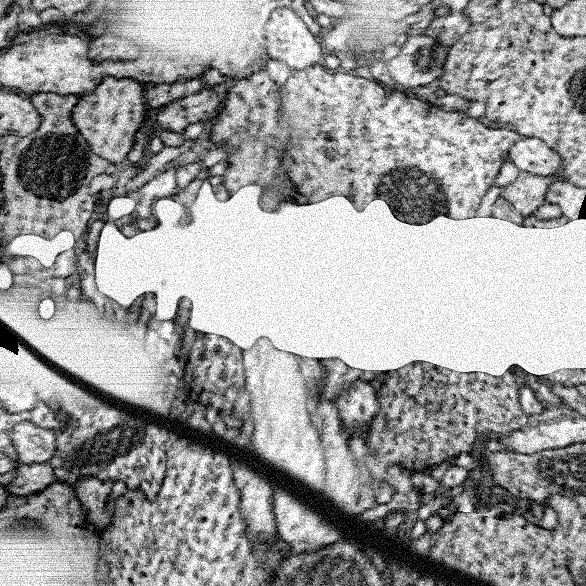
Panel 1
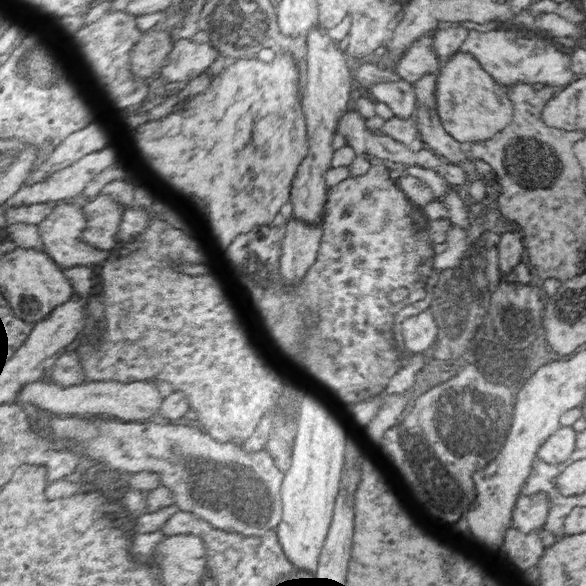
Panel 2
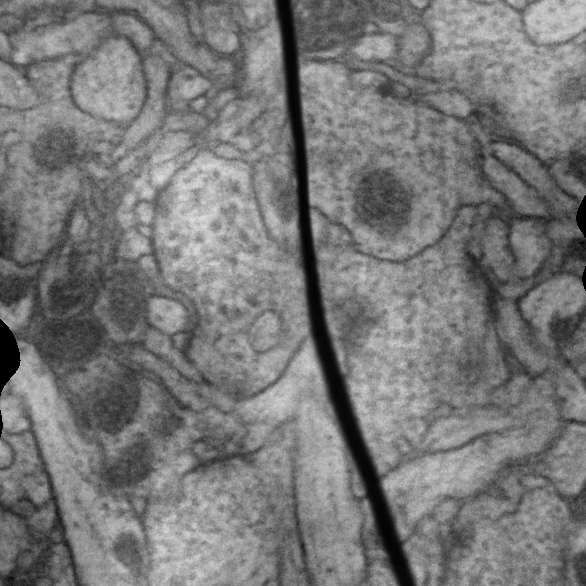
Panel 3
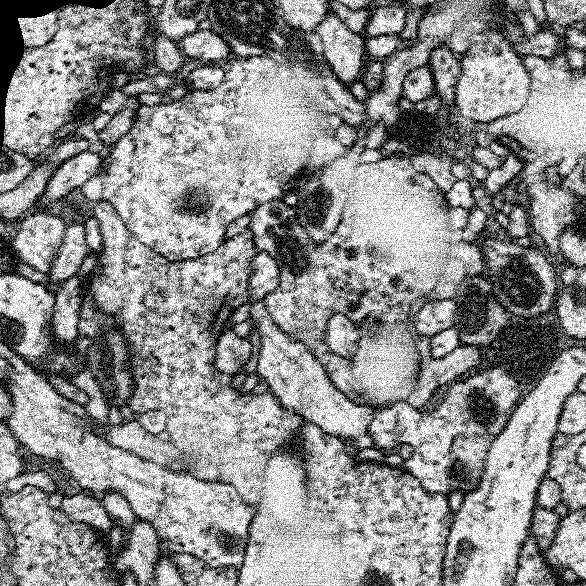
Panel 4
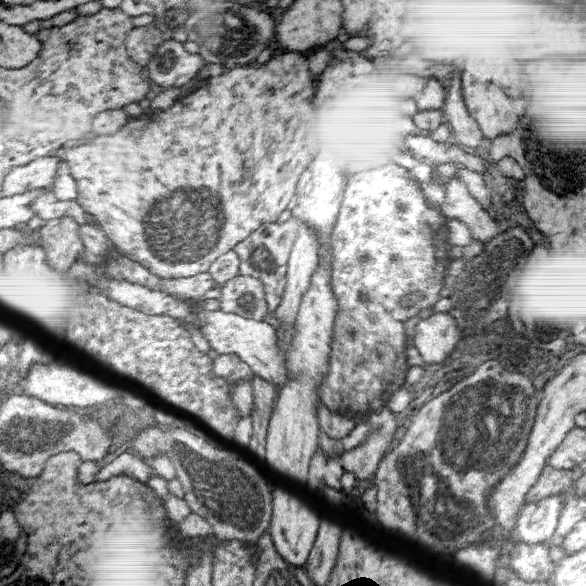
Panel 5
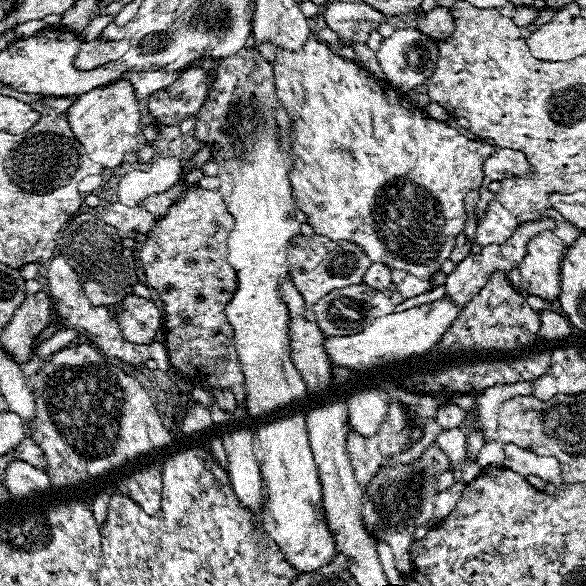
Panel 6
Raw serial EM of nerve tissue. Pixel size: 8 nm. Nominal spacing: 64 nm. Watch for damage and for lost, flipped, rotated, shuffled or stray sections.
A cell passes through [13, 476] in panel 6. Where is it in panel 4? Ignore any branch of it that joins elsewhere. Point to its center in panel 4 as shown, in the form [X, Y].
[550, 492]

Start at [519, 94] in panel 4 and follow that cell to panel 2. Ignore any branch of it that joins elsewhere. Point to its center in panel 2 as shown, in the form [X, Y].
[473, 104]

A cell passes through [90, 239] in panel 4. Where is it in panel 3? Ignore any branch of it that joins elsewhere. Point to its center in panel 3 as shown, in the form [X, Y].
[482, 212]

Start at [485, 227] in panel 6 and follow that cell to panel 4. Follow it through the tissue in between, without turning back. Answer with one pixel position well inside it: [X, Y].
[70, 257]

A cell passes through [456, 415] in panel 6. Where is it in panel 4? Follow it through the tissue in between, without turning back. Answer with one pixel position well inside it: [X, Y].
[154, 422]

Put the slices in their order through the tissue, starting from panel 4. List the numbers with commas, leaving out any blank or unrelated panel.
4, 3, 2, 5, 1, 6

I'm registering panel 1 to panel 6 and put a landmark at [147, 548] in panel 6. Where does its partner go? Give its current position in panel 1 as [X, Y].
[143, 535]

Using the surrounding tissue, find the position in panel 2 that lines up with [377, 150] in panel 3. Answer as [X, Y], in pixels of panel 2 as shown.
[183, 179]

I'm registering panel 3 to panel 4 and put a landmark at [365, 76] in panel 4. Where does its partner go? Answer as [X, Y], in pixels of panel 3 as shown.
[239, 72]

